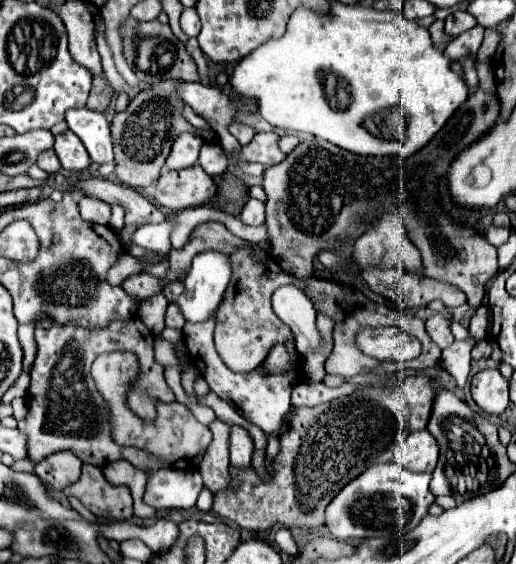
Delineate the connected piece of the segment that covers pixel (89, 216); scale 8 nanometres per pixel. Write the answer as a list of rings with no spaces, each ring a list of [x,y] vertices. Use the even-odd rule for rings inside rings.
[[[83,195],[83,197],[79,197],[79,213],[89,223],[107,225],[109,219],[111,219],[111,205],[109,203],[103,203],[97,197]]]

